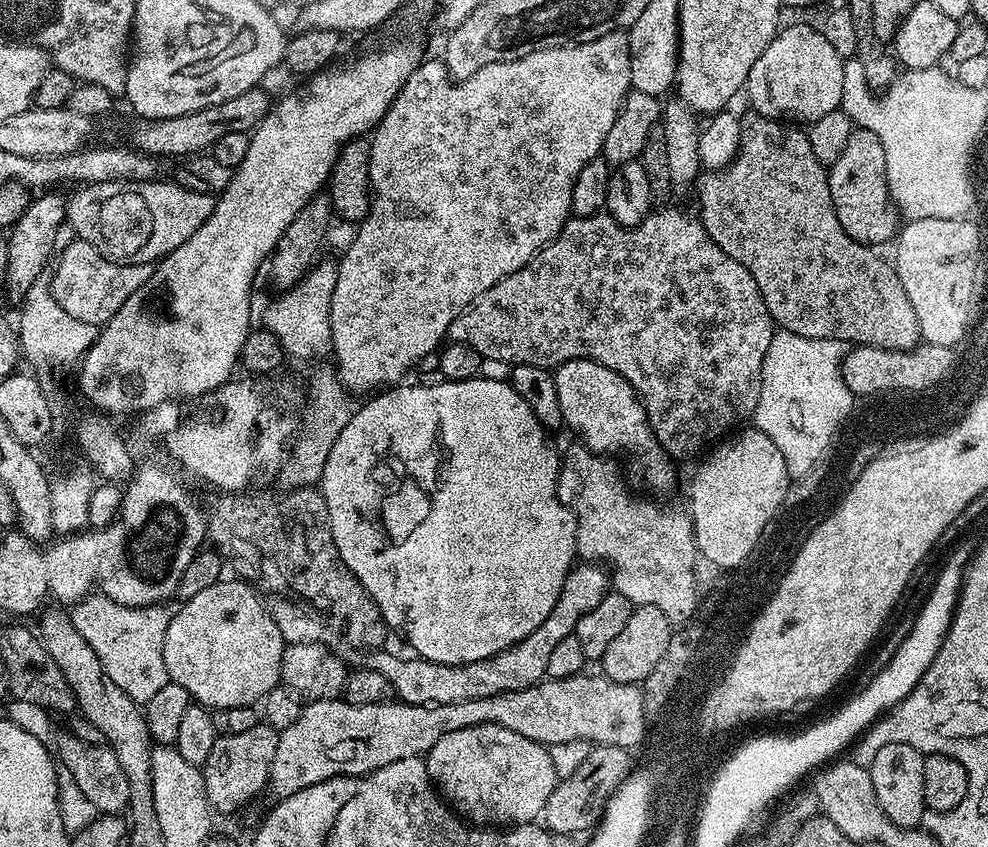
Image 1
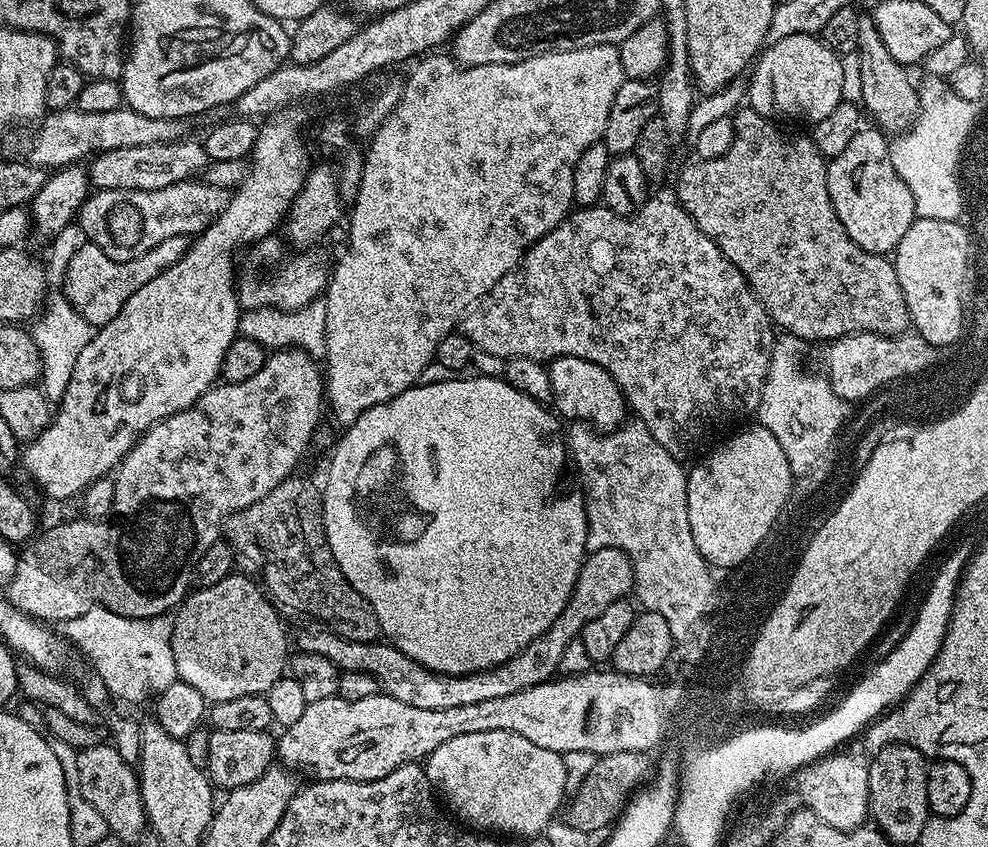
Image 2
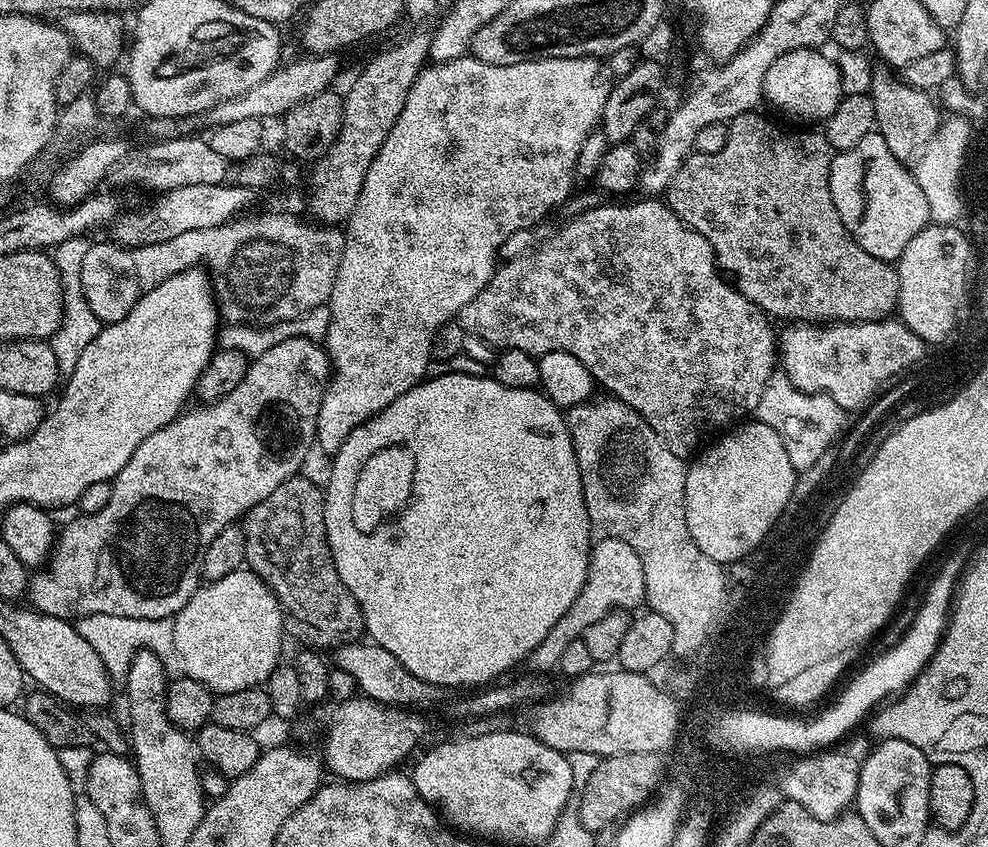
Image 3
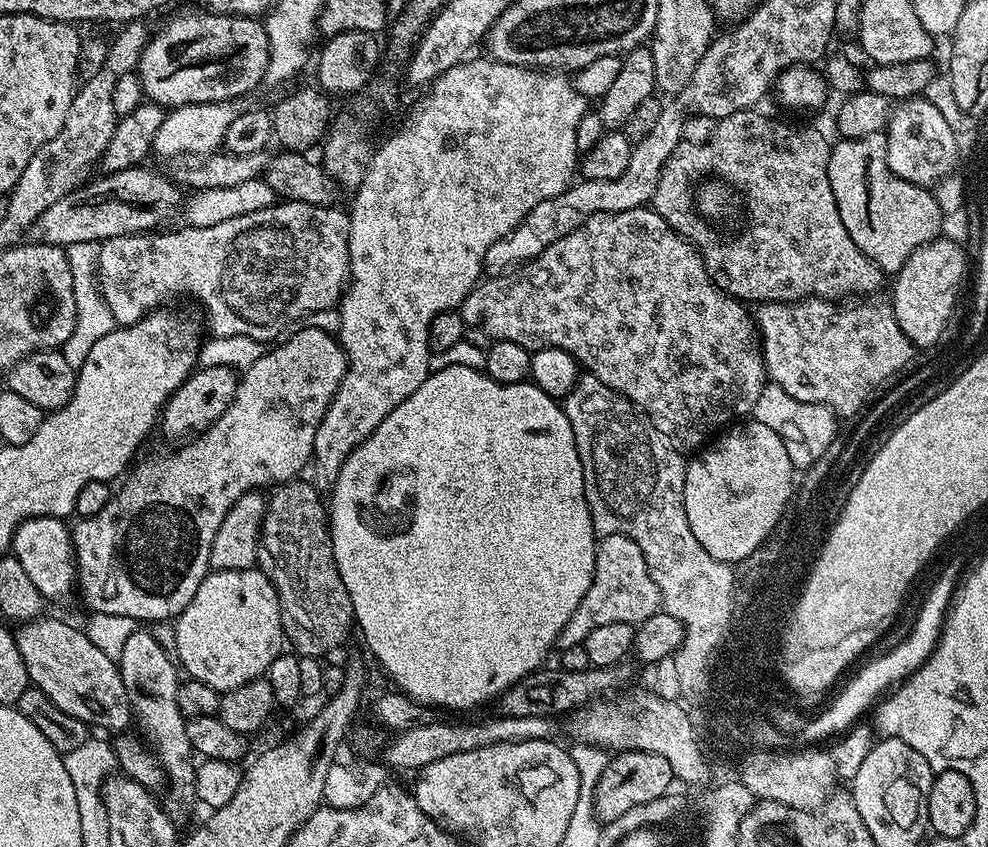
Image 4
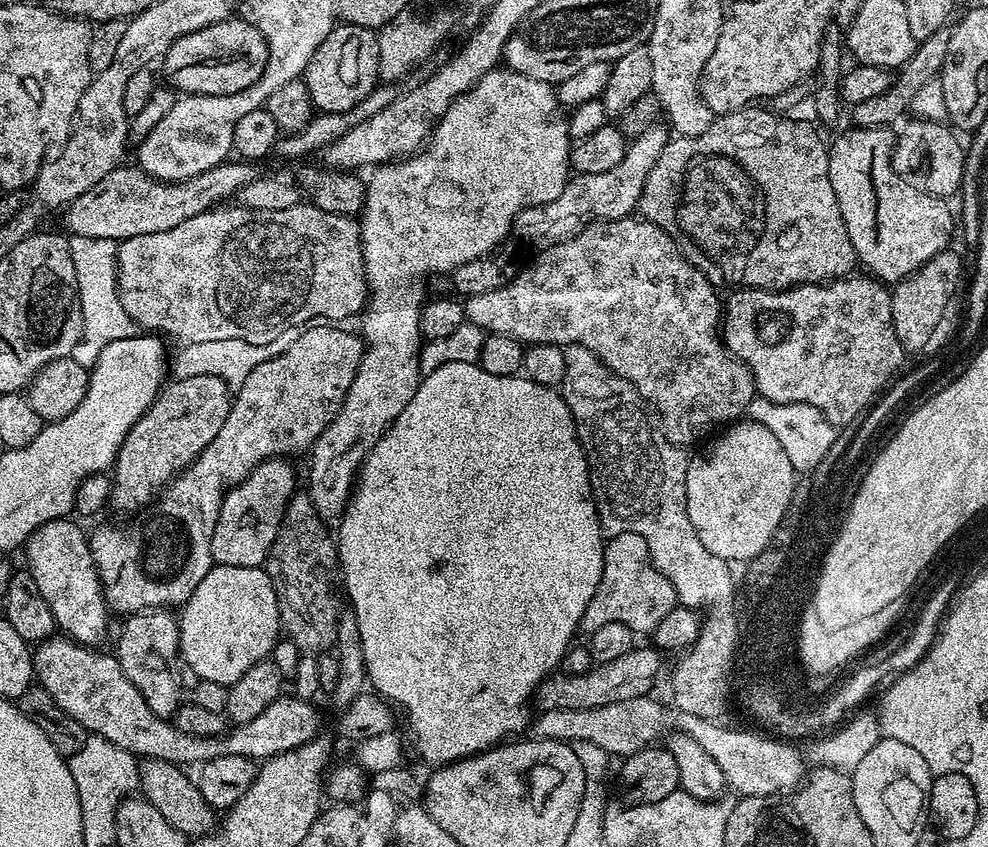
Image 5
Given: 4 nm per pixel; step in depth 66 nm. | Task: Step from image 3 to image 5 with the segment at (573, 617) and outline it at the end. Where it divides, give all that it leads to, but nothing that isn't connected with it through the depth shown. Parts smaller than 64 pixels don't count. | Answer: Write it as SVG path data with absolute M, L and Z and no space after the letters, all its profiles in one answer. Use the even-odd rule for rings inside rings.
M618 534L605 543L602 582L586 608L579 631L591 634L601 626L610 626L610 622L622 622L633 634L652 634L677 604L674 586L652 565L652 551L642 534Z

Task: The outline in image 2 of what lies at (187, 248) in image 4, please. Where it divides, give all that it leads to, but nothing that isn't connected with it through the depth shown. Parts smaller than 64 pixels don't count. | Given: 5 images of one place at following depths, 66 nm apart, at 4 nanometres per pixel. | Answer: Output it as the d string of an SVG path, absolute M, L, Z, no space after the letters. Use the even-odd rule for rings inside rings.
M273 234L264 240L257 240L243 253L244 261L242 256L234 276L236 297L240 300L241 309L276 308L279 312L293 312L325 295L330 268L324 265L319 251L296 250L288 253L284 252L284 248L285 241ZM187 236L166 238L166 242L158 242L154 250L146 250L146 254L133 260L115 260L107 256L98 246L90 243L83 244L78 254L70 258L62 291L68 295L74 310L78 310L82 318L86 318L86 322L90 322L93 326L105 324L110 322L110 318L114 318L114 314L118 314L118 310L122 310L122 306L126 306L126 298L130 298L134 290L146 286L150 278L158 278L162 270L178 262L178 258L182 258L189 243Z

